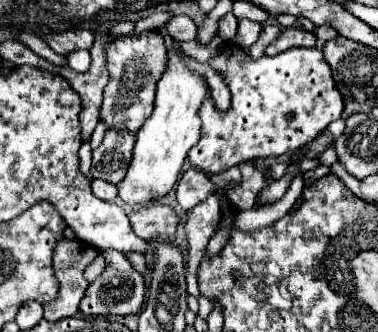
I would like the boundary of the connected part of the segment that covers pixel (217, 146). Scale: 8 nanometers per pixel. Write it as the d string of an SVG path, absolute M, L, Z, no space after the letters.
M226 42L218 56L208 60L208 64L214 72L222 72L222 76L226 76L232 96L230 108L226 112L218 112L208 90L202 108L198 110L202 132L198 144L190 148L188 158L194 168L208 174L224 172L254 158L294 152L326 130L332 120L338 120L344 110L342 96L332 80L330 66L326 64L322 50L290 48L278 56L260 56L258 60L250 60L248 48Z

